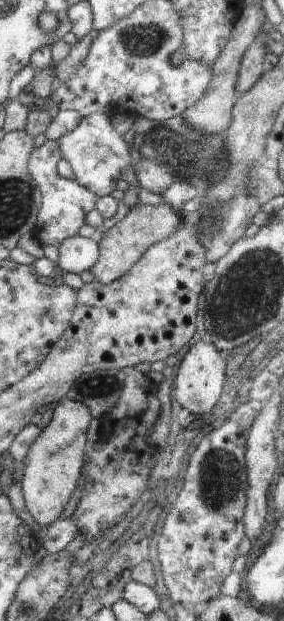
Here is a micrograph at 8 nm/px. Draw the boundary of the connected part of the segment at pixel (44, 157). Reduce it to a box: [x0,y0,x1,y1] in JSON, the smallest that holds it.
[28,140,97,246]

